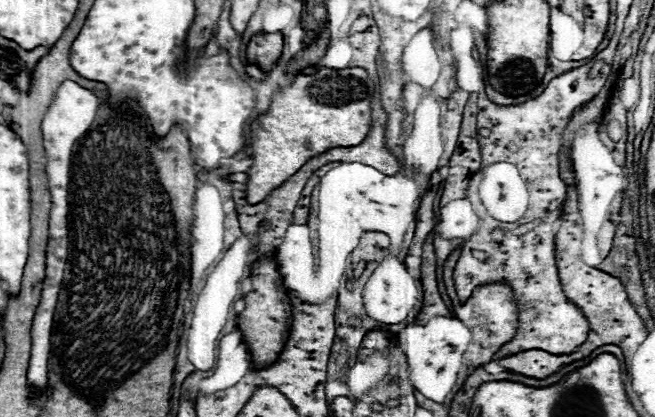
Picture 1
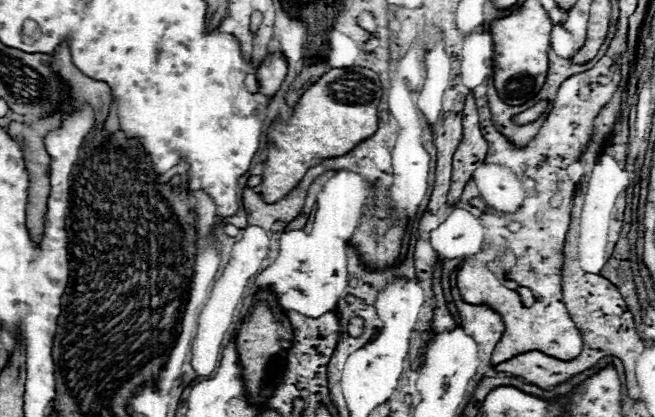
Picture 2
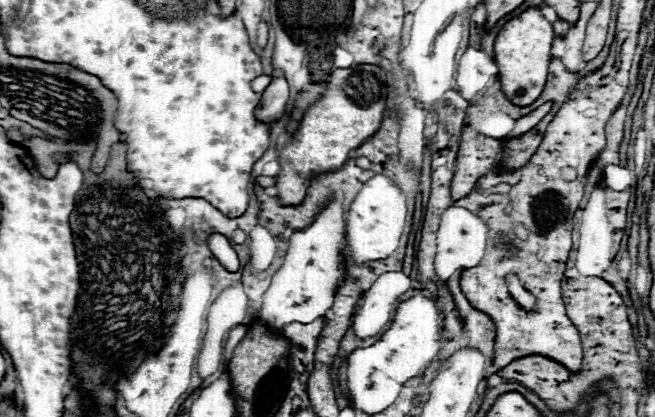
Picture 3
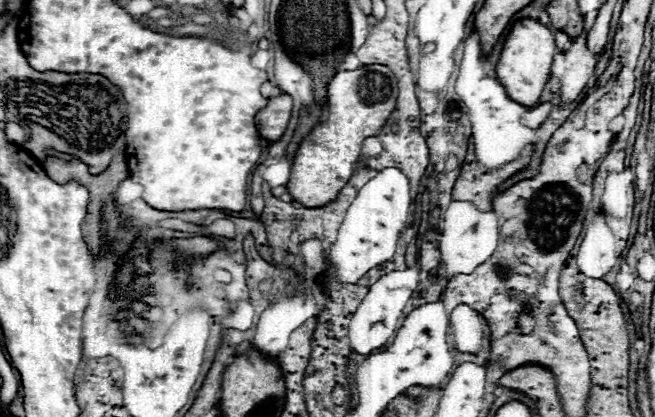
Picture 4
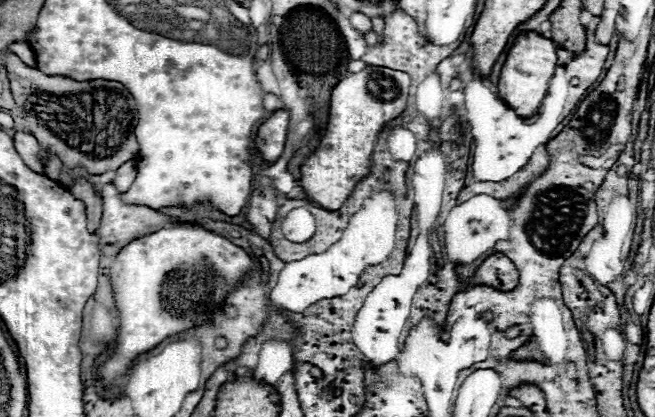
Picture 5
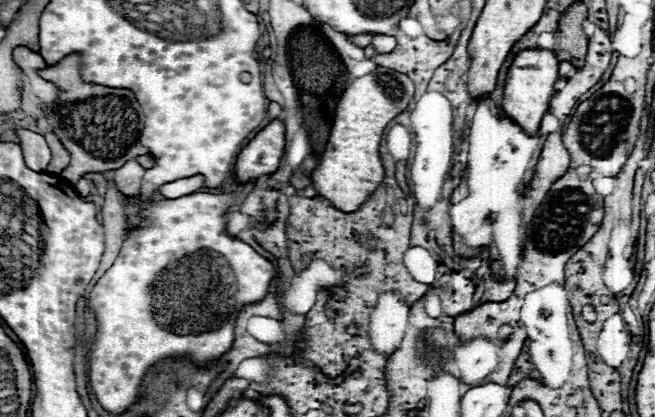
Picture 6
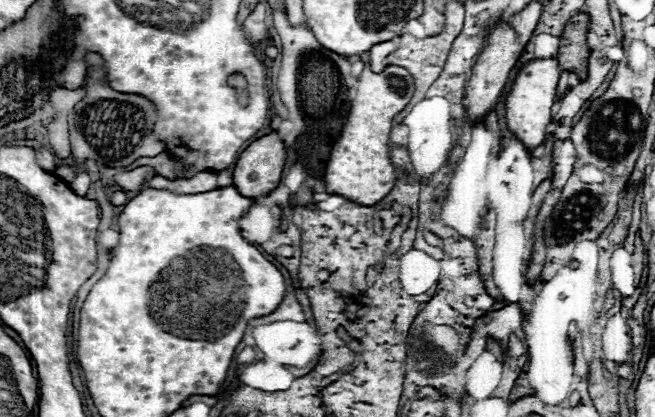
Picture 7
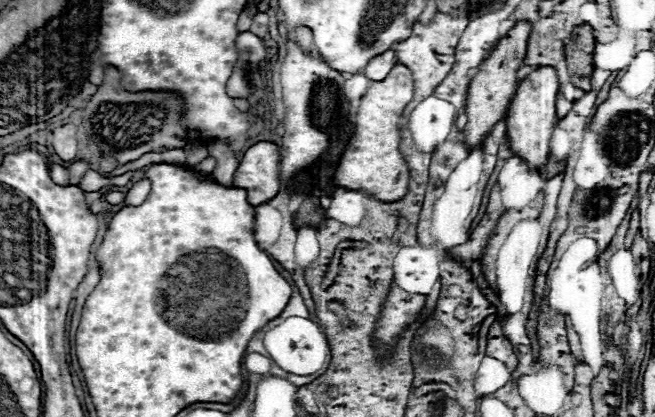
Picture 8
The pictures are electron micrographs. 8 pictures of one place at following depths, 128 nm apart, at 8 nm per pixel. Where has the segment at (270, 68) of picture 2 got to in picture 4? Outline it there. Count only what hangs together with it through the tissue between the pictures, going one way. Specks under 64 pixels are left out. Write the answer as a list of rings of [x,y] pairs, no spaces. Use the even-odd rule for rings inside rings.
[[[280,94],[276,98],[268,100],[268,106],[258,112],[256,126],[264,140],[278,142],[288,126],[292,112],[292,98],[288,94]]]

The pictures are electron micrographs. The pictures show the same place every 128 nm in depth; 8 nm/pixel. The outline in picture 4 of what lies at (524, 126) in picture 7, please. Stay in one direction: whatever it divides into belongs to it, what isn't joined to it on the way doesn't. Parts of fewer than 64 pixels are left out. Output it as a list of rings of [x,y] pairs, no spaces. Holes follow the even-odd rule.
[[[524,18],[518,20],[510,34],[506,36],[502,54],[500,54],[500,62],[496,66],[496,74],[498,74],[498,82],[506,88],[506,94],[522,104],[522,106],[534,106],[538,104],[538,98],[546,86],[546,82],[550,80],[550,66],[552,66],[552,58],[556,54],[556,46],[554,46],[554,36],[550,32],[548,26],[534,22],[532,18]]]

